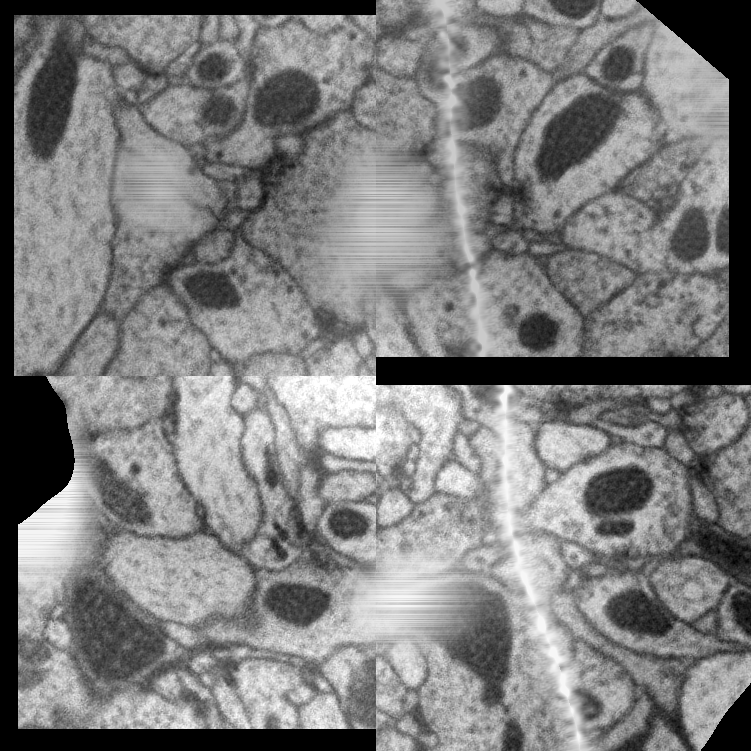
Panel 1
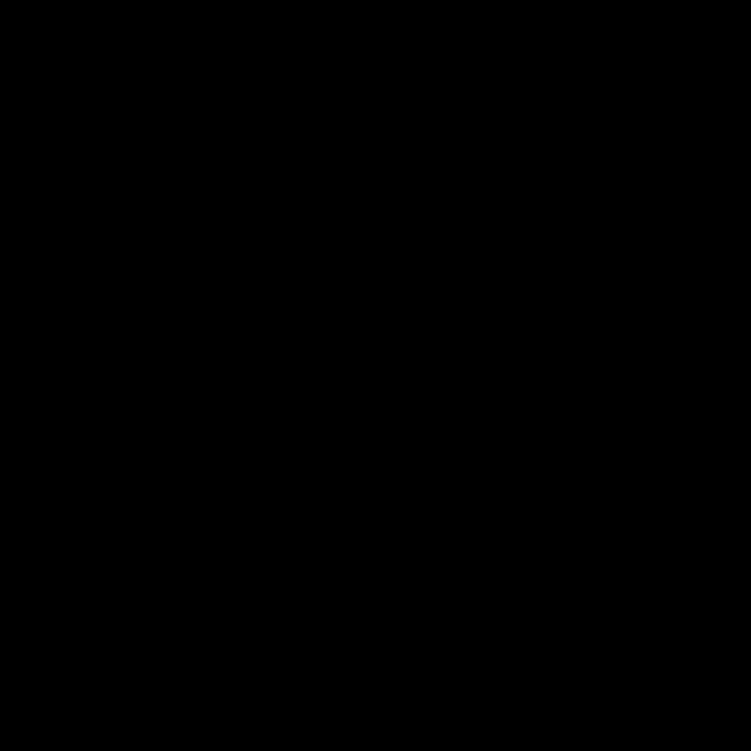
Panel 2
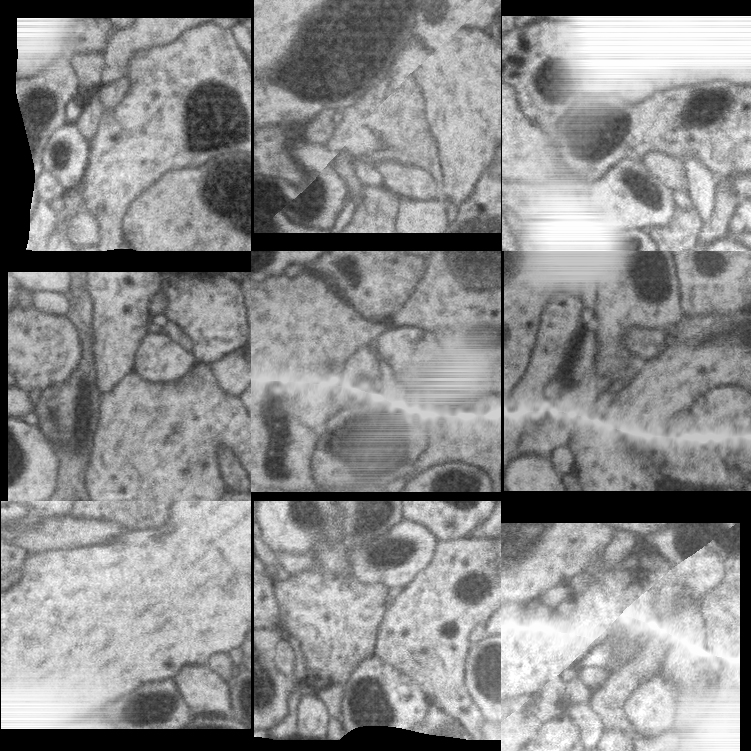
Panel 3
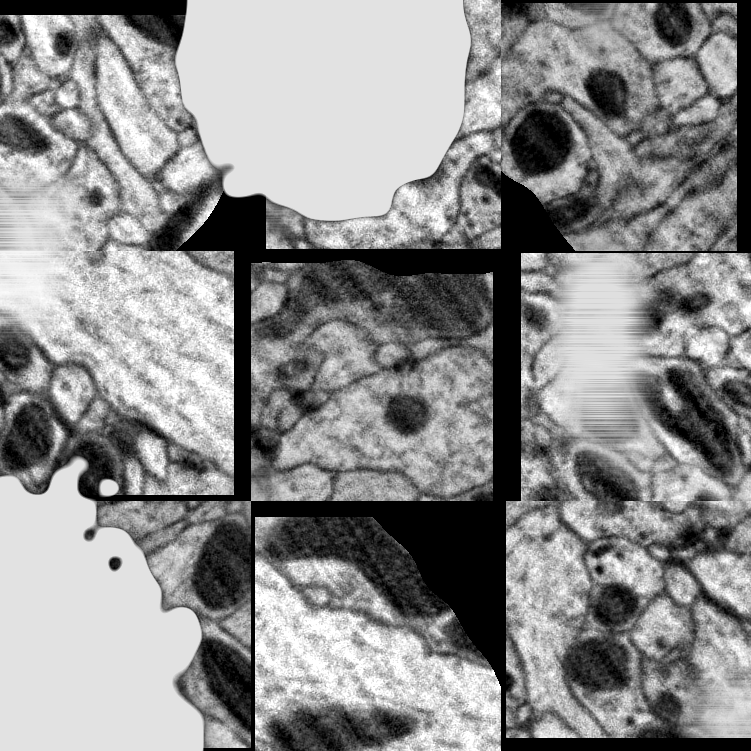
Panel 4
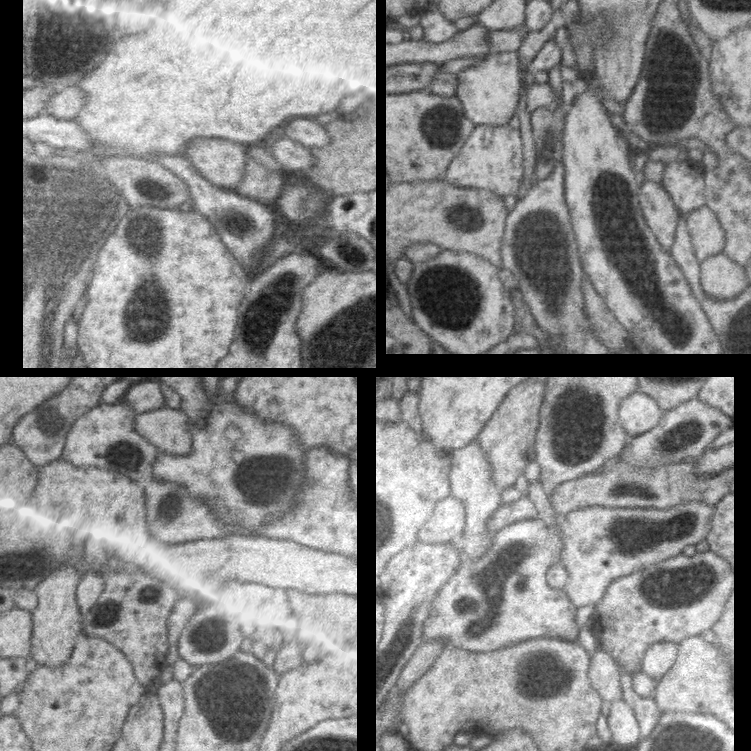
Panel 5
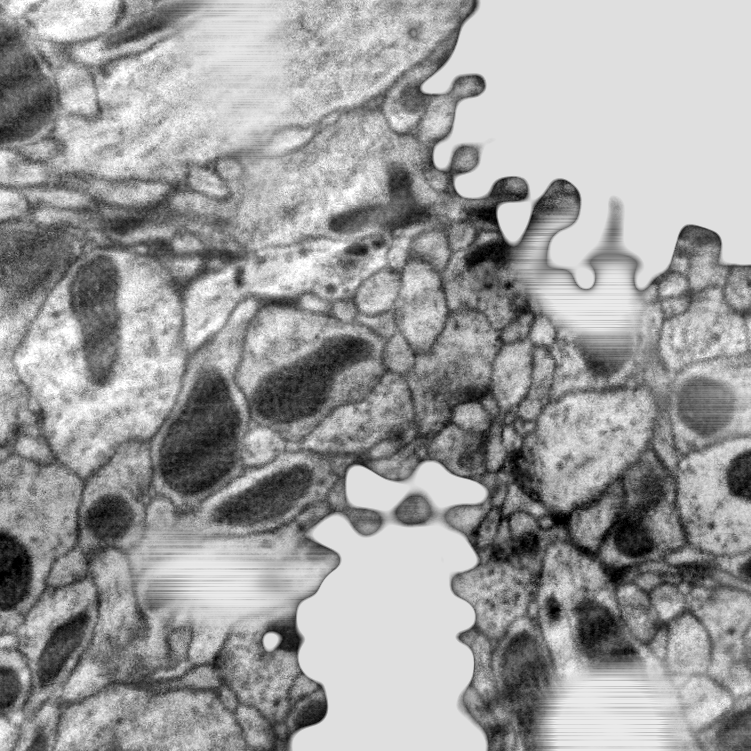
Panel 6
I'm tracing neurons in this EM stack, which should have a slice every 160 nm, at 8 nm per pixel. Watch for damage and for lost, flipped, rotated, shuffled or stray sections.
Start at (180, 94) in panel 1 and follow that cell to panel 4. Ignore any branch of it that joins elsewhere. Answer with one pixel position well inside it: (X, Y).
(72, 390)

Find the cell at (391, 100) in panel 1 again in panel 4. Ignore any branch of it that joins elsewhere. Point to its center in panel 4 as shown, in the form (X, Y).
(28, 81)

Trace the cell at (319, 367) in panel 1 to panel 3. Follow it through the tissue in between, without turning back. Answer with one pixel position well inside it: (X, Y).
(161, 24)

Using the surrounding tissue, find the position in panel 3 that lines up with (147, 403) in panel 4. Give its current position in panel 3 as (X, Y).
(238, 618)

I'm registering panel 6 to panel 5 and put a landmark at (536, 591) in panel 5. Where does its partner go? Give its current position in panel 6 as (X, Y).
(170, 637)

